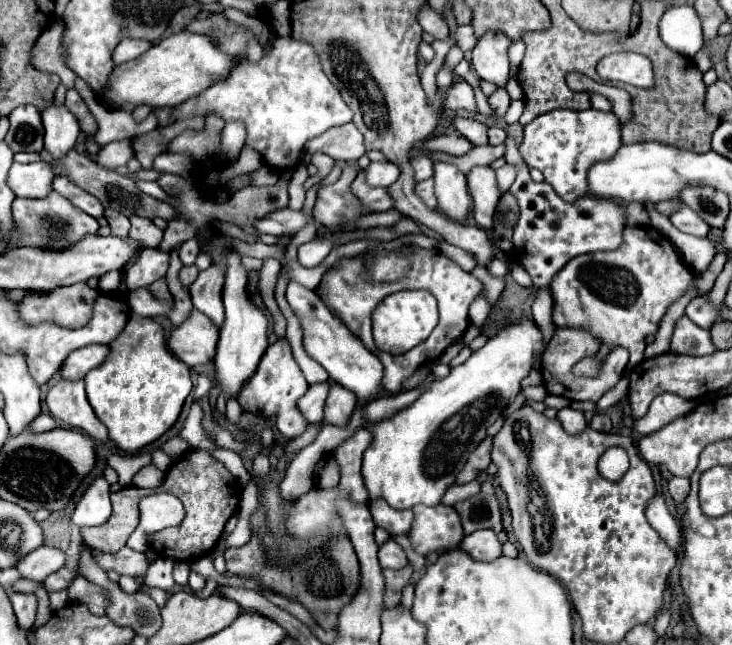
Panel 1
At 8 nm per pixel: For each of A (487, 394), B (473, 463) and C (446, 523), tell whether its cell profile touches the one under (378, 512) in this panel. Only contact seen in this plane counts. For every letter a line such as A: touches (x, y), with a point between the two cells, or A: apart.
A: touches (389, 504)
B: apart
C: touches (413, 522)

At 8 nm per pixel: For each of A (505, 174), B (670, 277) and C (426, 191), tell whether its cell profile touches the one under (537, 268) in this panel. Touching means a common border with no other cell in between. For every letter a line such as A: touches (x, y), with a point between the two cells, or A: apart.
A: touches (514, 176)
B: touches (588, 252)
C: apart

